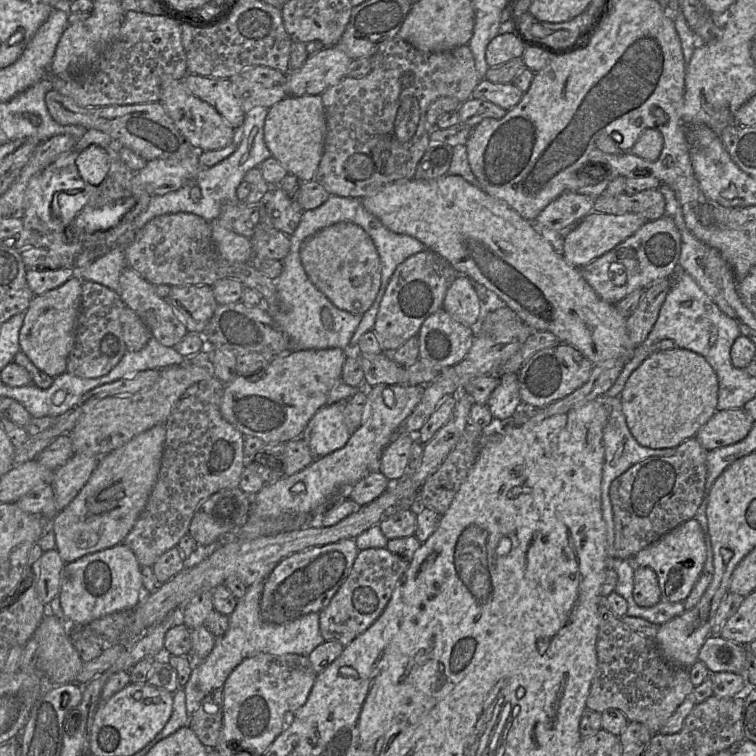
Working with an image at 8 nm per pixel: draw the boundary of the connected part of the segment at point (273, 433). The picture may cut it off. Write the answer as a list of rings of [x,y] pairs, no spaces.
[[[340,348],[310,349],[271,357],[261,376],[237,376],[225,385],[220,404],[222,417],[245,437],[257,437],[265,443],[286,443],[301,437],[310,419],[327,404],[331,389],[341,380],[349,352]]]

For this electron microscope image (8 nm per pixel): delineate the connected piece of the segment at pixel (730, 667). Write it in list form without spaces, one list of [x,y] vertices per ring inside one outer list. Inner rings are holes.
[[[710,635],[700,649],[698,660],[711,673],[733,672],[744,675],[747,646],[723,638]]]

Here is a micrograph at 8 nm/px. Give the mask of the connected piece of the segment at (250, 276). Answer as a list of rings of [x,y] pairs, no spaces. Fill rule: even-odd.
[[[179,212],[154,217],[137,231],[133,242],[126,247],[125,255],[128,266],[154,286],[205,284],[212,287],[217,281],[230,278],[257,291],[266,310],[279,307],[273,279],[255,269],[249,262],[226,260],[212,241],[210,222],[195,214]]]

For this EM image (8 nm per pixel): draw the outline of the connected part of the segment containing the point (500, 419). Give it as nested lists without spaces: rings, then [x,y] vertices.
[[[517,373],[500,376],[500,382],[492,392],[487,406],[497,424],[507,422],[522,407]]]

